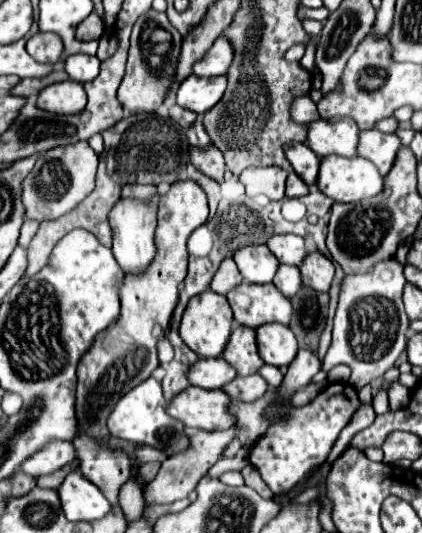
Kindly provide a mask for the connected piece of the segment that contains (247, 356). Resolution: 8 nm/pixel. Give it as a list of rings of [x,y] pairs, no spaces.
[[[236,327],[230,335],[228,347],[224,349],[222,355],[232,367],[236,367],[238,375],[254,375],[260,371],[264,365],[260,353],[258,353],[258,343],[256,343],[256,331],[252,327]]]

